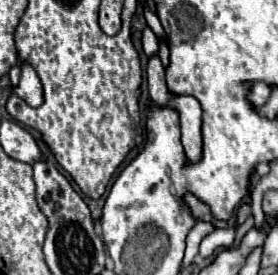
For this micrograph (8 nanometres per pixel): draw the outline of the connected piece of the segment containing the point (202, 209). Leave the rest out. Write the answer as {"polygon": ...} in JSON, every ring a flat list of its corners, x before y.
{"polygon":[[186,195,184,199,186,199,186,203,190,205,190,209,192,209,192,213,194,213,196,219,200,219,200,221,214,221,216,227,226,227,226,223,224,223,224,221,216,221,216,219,210,215,210,209,208,209,202,201,198,201,194,195]]}

